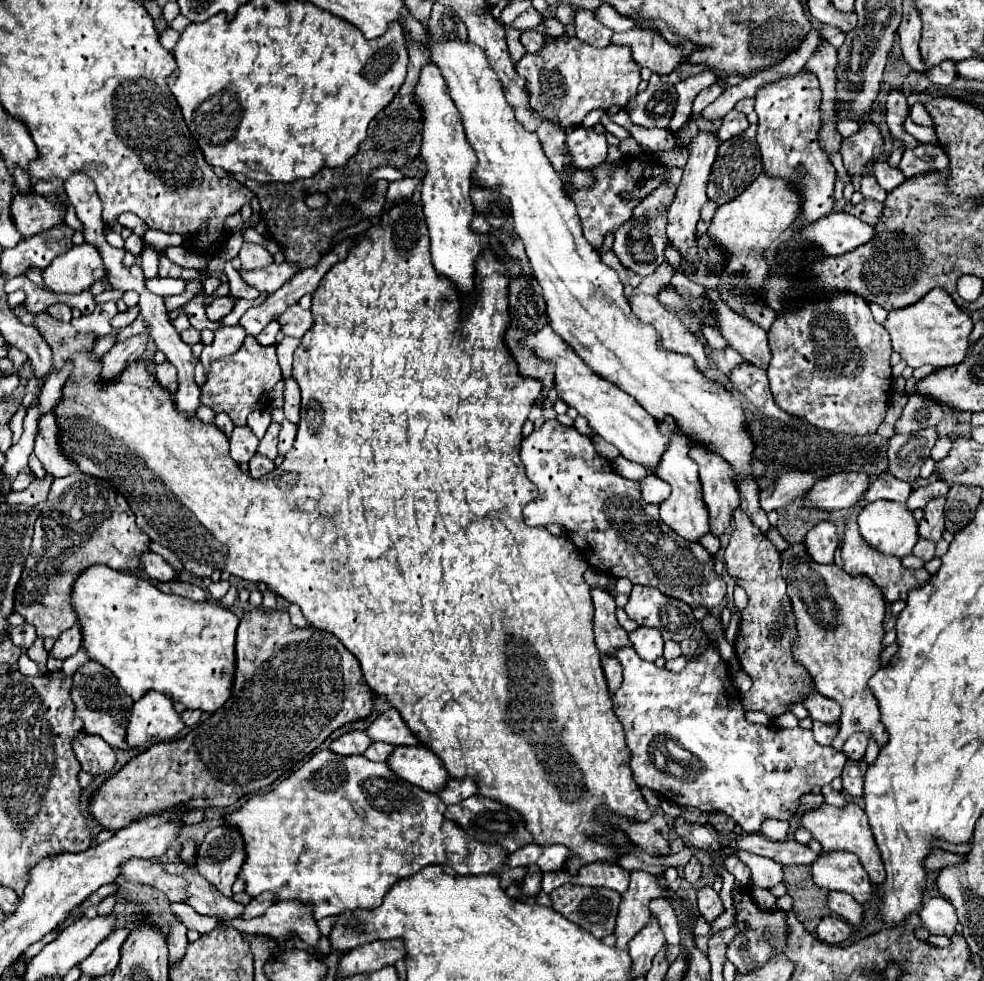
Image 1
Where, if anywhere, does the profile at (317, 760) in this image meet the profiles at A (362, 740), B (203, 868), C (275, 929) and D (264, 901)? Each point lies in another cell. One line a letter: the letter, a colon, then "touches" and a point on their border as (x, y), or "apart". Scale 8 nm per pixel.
A: touches (344, 754)
B: touches (242, 845)
C: touches (302, 905)
D: touches (264, 892)

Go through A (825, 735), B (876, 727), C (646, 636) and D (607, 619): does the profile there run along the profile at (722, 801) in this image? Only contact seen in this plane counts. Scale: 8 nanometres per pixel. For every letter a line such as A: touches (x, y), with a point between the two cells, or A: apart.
A: touches (816, 740)
B: touches (836, 748)
C: touches (639, 655)
D: touches (619, 647)

